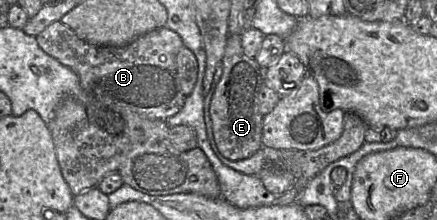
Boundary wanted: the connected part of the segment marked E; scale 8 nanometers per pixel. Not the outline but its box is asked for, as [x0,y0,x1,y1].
[210,34,263,159]

